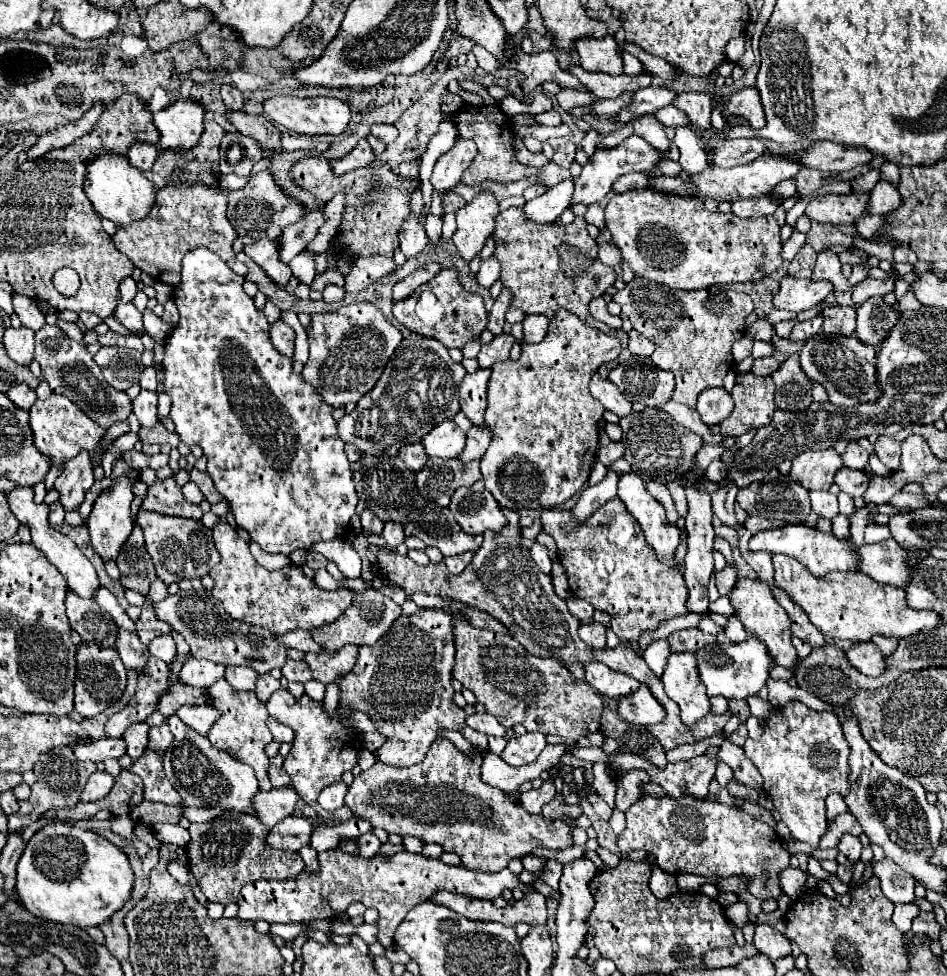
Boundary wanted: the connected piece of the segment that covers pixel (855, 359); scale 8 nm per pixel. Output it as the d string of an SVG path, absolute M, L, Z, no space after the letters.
M815 336L803 344L799 356L803 372L827 390L829 402L835 406L853 408L863 402L877 402L883 396L883 392L879 392L879 382L875 380L877 350L873 346L861 344L857 338Z

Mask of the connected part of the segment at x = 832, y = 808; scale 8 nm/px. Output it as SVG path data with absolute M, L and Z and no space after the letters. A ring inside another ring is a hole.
M829 794L826 801L826 816L829 820L833 820L837 814L845 812L848 810L848 807L844 801L844 797L841 794Z

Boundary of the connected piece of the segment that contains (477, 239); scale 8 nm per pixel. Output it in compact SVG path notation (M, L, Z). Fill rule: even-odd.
M479 192L471 204L455 212L457 230L453 242L463 260L473 260L483 248L485 240L495 230L495 218L499 216L499 204L491 192Z

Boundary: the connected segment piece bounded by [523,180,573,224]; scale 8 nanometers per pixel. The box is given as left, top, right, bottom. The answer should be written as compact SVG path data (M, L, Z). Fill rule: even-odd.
M563 180L557 186L549 188L543 196L529 200L525 204L527 220L537 224L553 224L561 212L569 206L569 200L573 196L573 180Z

